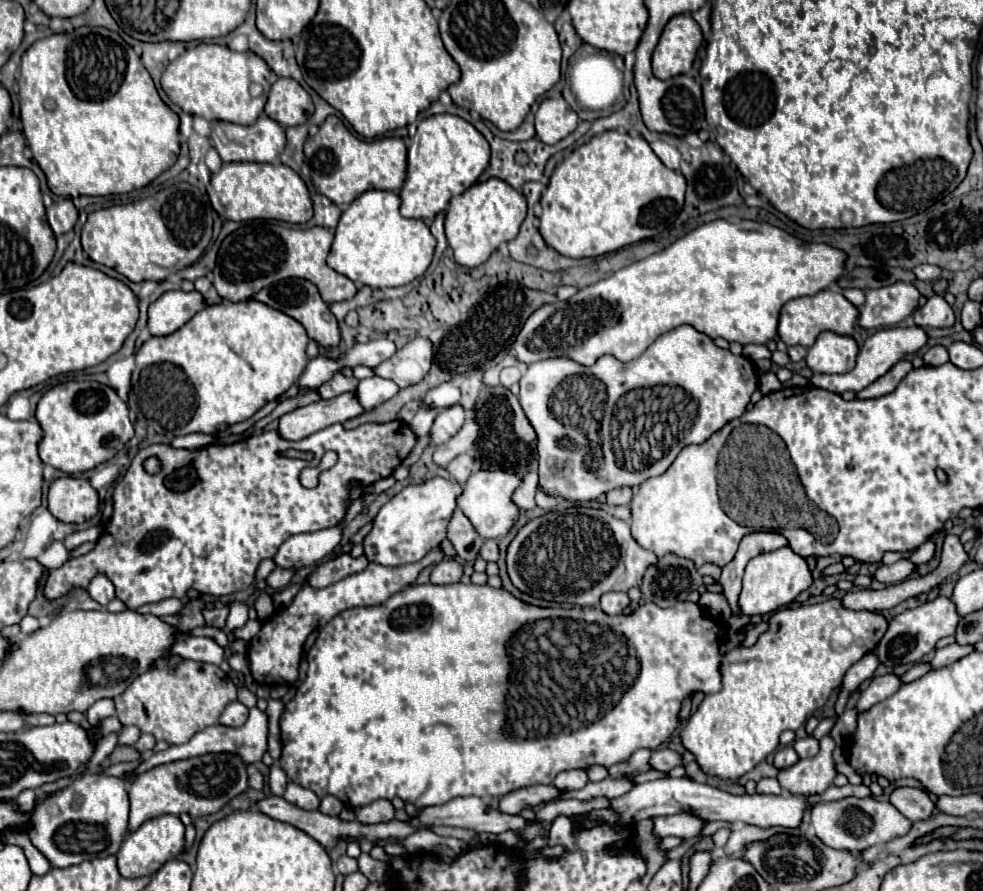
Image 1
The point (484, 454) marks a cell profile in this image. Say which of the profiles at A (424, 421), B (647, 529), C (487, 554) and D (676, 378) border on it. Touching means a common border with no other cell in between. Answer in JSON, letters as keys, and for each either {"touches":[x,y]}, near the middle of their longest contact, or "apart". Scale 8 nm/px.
{"A":"apart","B":"apart","C":"apart","D":{"touches":[532,429]}}

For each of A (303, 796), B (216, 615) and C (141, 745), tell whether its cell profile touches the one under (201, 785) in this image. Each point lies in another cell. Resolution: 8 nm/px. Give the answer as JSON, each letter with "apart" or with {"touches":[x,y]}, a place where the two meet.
{"A":"apart","B":"apart","C":"apart"}

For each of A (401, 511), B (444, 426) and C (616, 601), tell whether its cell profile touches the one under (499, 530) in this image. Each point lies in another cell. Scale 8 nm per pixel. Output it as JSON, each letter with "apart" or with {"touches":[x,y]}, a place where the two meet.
{"A":{"touches":[457,497]},"B":"apart","C":"apart"}

